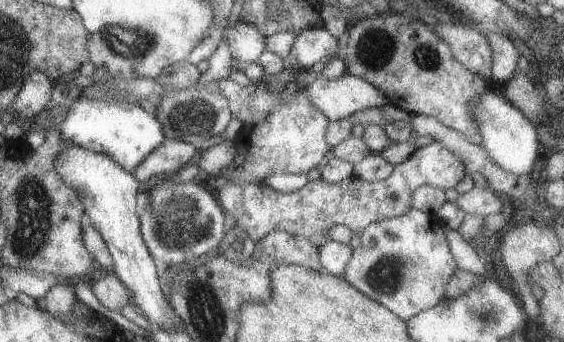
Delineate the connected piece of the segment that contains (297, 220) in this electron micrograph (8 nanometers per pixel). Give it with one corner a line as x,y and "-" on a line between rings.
431,142
415,152
401,164
393,167
391,174
378,181
363,181
357,177
345,178
339,184
327,184
321,179
307,181
303,188
292,193
283,193
265,183
247,183
226,181
221,188
215,190
215,198
252,242
261,240
274,228
285,231
291,236
306,238
319,248
325,244
327,228
340,224
348,228
352,234
359,234
369,224
386,218
401,216
411,207
411,194
419,186
429,185
444,190
454,186
468,174
462,162
441,148
438,142

